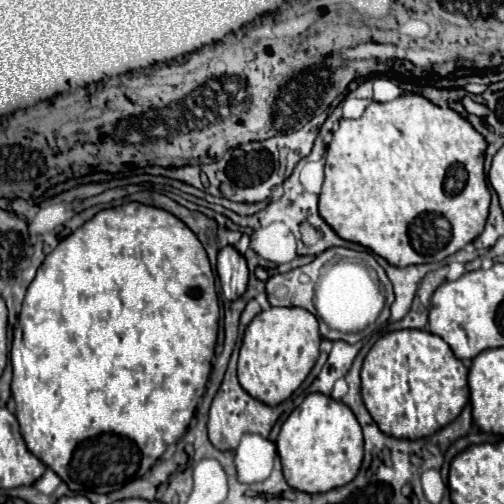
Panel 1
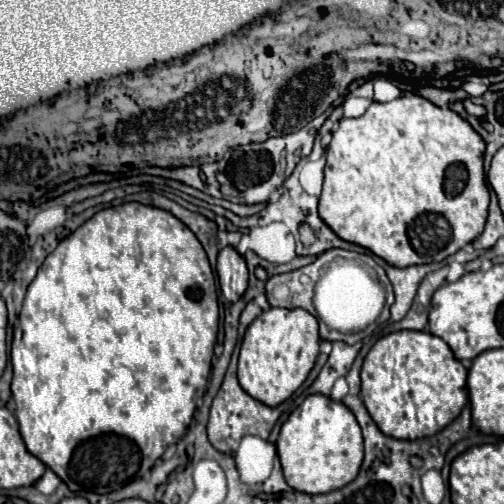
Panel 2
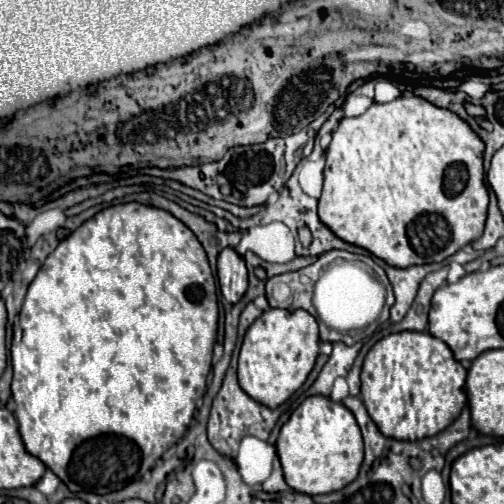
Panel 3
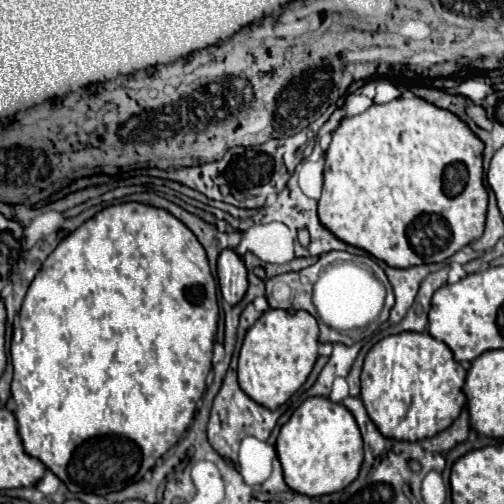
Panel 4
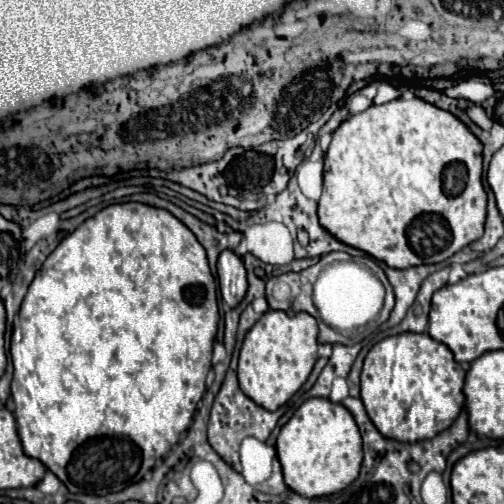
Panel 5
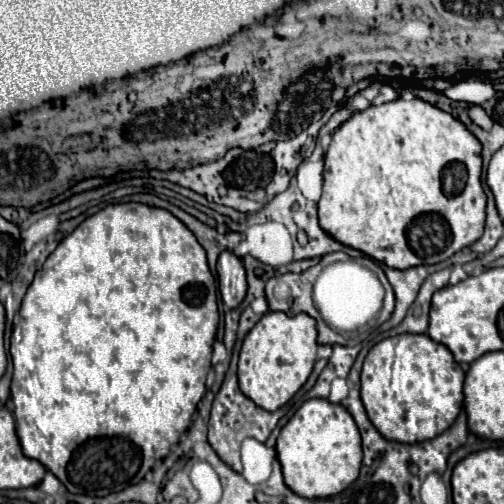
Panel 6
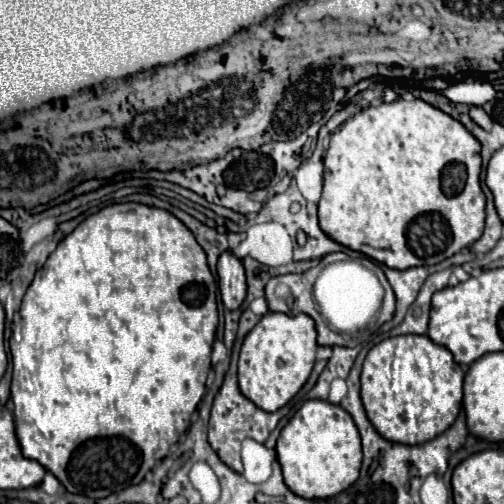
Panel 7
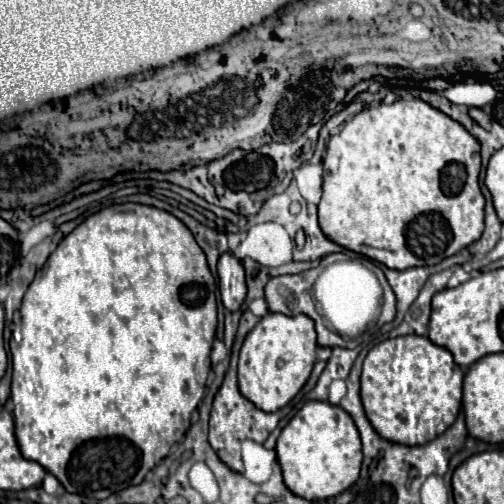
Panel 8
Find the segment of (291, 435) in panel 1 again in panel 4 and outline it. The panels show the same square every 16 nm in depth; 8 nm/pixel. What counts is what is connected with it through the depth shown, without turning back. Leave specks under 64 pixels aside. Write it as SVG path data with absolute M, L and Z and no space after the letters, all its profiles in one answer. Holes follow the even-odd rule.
M316 396L304 400L282 426L276 452L284 470L284 480L294 492L308 498L326 496L344 490L356 480L362 464L362 436L348 408Z

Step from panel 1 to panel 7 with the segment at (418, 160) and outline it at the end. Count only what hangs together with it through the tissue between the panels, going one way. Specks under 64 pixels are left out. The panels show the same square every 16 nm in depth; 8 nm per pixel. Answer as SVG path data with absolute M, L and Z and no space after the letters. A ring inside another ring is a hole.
M398 98L392 104L368 106L330 138L324 154L324 192L318 202L320 228L338 244L362 252L388 268L434 266L462 248L468 248L484 232L486 198L480 188L480 142L454 118L420 98Z

